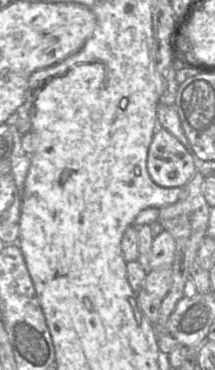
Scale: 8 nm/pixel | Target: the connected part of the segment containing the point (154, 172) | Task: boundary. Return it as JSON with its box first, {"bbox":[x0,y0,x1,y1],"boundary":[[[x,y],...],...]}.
{"bbox":[147,128,197,188],"boundary":[[[157,128],[149,146],[147,169],[153,182],[164,188],[183,188],[197,171],[190,152],[163,128]]]}

